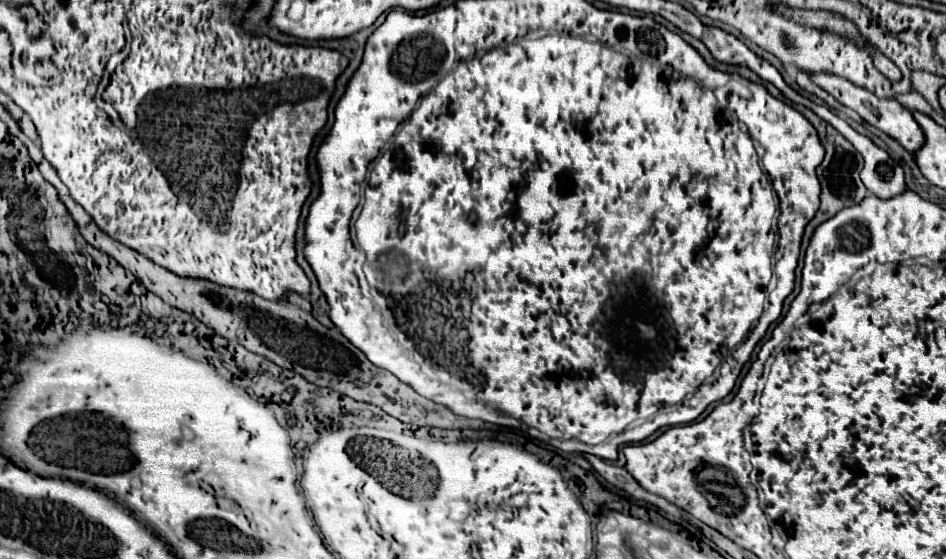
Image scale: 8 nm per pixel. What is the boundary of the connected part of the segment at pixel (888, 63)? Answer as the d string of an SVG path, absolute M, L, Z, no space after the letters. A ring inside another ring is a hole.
M875 53L875 55L873 55L873 63L875 63L875 67L877 67L889 81L901 81L903 75L901 75L899 67L897 67L891 59L887 59L887 57Z

